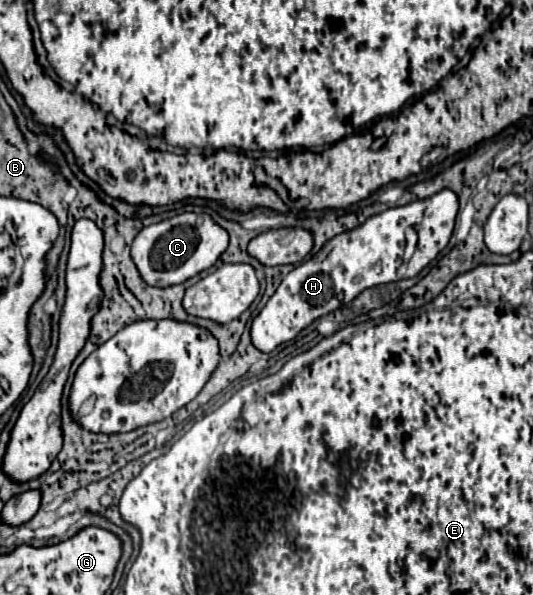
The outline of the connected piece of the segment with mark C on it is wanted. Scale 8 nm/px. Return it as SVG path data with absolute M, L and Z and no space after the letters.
M185 211L181 215L163 219L143 227L131 245L131 257L141 277L155 287L183 283L197 273L209 269L229 245L229 233L207 213Z

